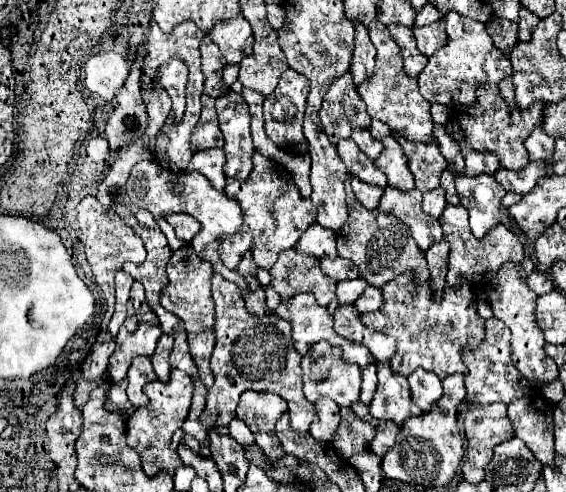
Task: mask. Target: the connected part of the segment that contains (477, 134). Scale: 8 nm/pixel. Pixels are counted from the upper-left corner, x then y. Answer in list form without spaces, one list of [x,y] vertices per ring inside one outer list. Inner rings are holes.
[[[485,84],[485,86],[479,86],[479,90],[475,92],[475,102],[461,106],[459,126],[461,126],[463,138],[471,144],[473,150],[493,152],[497,154],[503,168],[521,170],[529,164],[529,156],[523,142],[533,132],[533,128],[543,122],[543,108],[545,108],[543,102],[531,104],[527,110],[521,110],[519,106],[511,106],[503,100],[497,84],[493,86]]]

